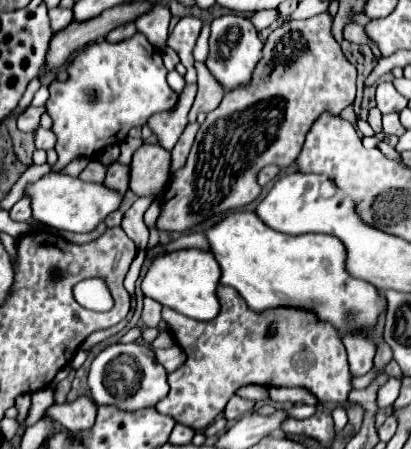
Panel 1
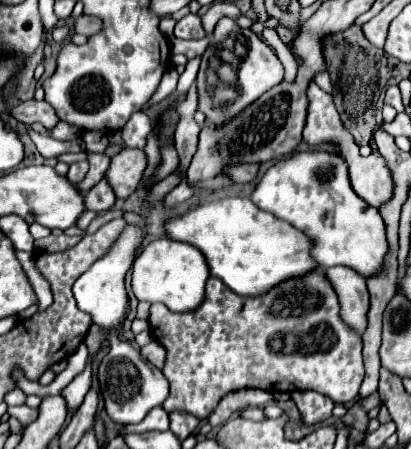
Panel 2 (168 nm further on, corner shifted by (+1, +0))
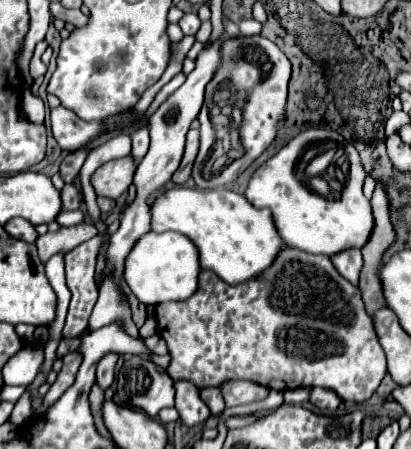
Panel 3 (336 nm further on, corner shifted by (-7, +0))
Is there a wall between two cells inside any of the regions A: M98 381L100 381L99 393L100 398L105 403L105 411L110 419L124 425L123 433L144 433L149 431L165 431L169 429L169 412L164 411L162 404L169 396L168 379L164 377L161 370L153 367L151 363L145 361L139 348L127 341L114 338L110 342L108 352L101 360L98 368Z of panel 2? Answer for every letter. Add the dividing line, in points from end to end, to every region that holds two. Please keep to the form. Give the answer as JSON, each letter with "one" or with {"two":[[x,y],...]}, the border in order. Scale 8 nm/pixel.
{"A":{"two":[[160,407],[158,405],[153,407],[137,423],[130,423],[124,426]]}}

